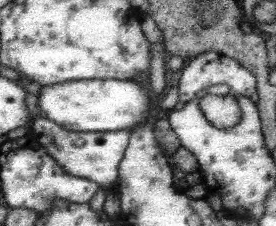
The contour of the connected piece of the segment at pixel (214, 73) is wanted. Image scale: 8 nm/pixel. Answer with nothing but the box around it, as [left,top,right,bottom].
[176,52,258,104]

